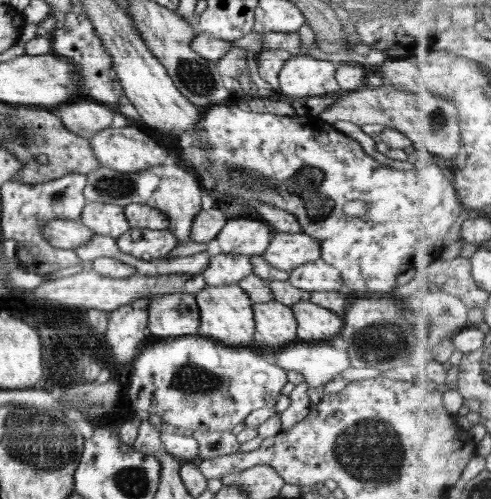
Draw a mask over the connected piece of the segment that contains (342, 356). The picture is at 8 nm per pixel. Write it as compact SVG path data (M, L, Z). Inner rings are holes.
M292 343L278 349L274 359L273 363L281 364L285 370L301 373L310 387L325 385L353 366L346 350L325 344Z

